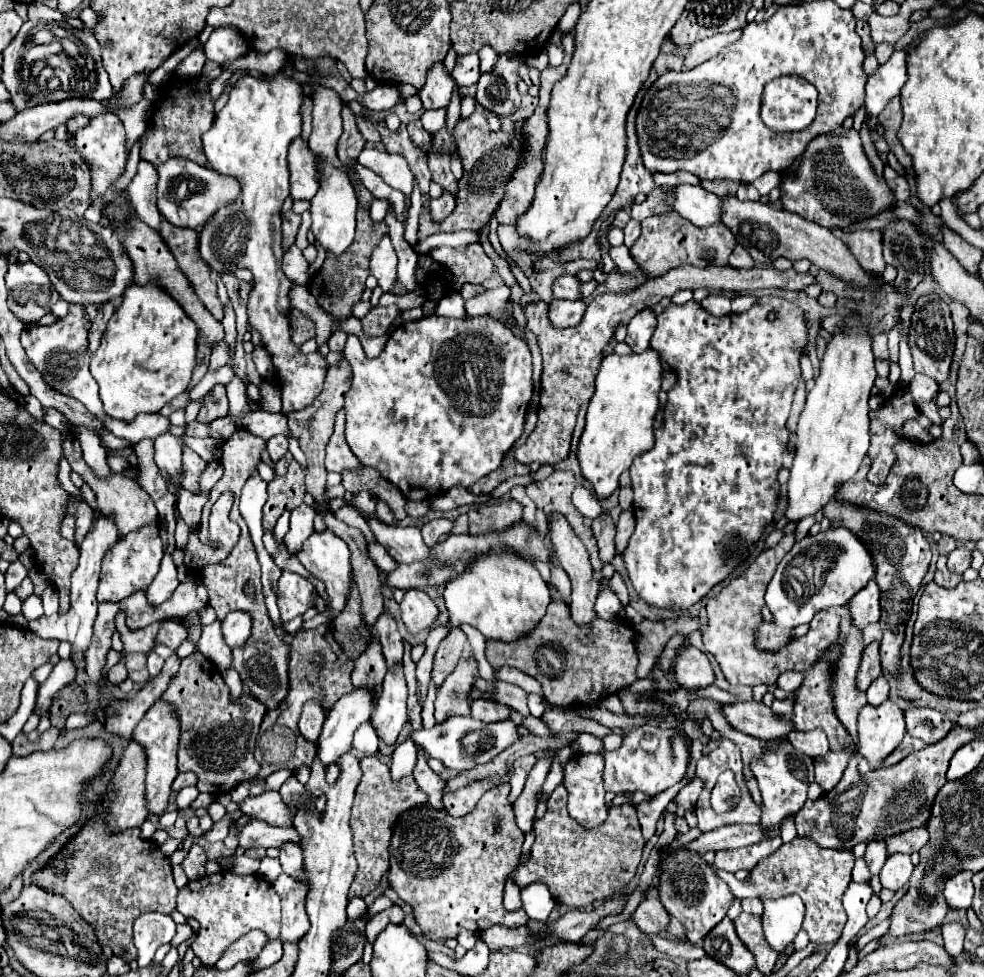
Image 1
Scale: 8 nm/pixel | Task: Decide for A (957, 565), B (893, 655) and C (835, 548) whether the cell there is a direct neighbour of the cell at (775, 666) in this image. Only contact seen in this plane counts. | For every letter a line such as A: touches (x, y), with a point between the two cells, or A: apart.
A: apart
B: apart
C: touches (763, 648)

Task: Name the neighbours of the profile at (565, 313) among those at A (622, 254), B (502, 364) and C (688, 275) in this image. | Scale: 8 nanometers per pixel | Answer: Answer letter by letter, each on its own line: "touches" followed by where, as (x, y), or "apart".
A: apart
B: apart
C: touches (564, 327)

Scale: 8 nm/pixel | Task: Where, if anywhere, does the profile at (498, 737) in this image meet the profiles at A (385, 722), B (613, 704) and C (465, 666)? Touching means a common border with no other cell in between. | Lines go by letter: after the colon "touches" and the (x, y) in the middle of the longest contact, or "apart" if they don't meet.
A: touches (397, 736)
B: apart
C: touches (453, 715)

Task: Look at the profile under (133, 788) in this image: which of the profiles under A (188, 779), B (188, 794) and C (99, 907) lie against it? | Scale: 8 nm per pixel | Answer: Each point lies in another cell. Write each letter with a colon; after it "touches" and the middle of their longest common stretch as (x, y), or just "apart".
A: apart
B: apart
C: touches (119, 831)

